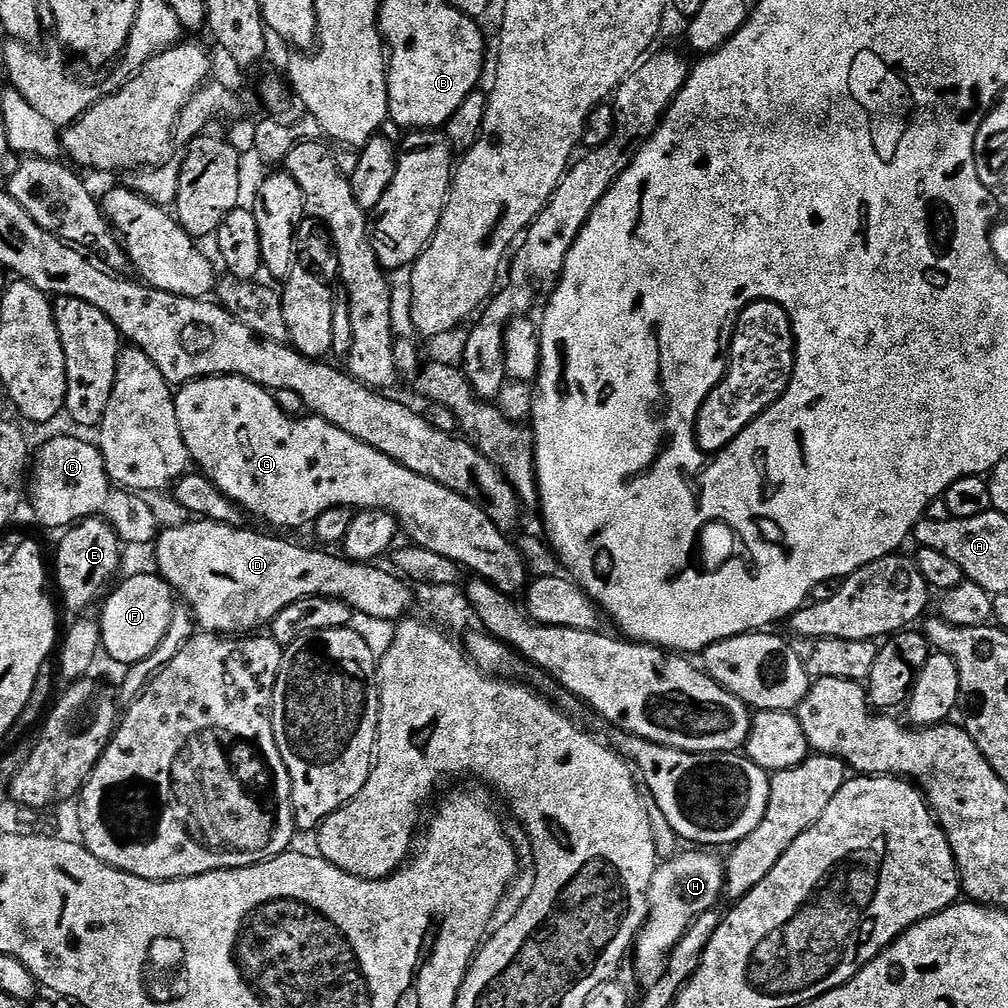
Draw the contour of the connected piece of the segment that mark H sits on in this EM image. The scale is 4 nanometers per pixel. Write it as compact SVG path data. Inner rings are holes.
M688 850L692 852L680 852L672 856L668 861L657 863L656 873L652 879L652 890L648 906L648 921L644 923L639 936L634 941L634 956L636 952L636 972L640 975L641 985L654 984L662 978L662 974L668 965L668 955L674 950L674 946L686 934L686 930L692 925L693 920L704 912L711 912L717 907L716 903L724 896L724 873L726 864L723 859L711 856L708 850Z

